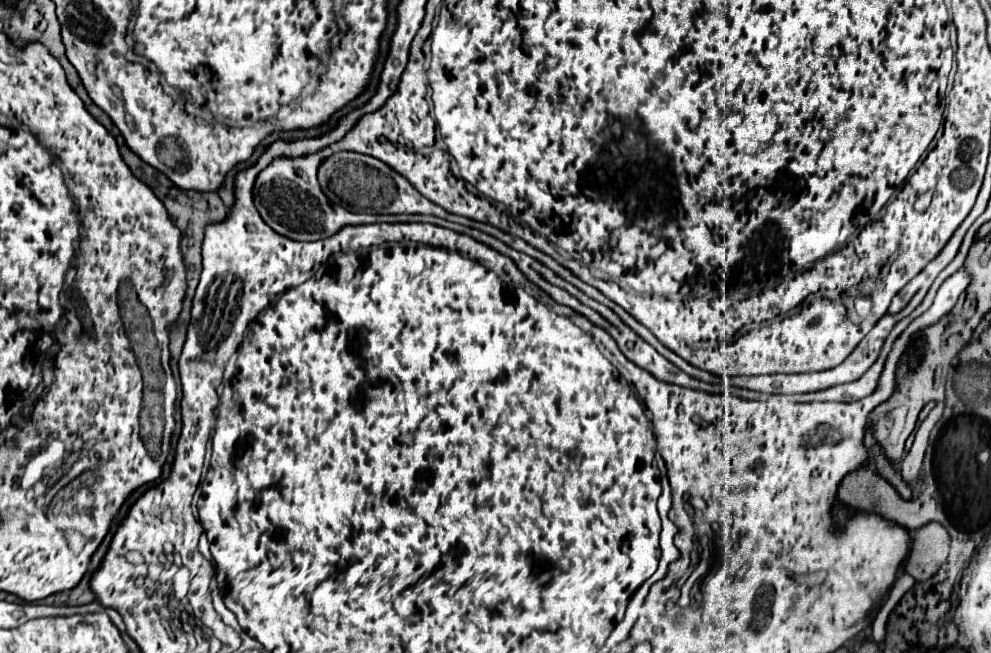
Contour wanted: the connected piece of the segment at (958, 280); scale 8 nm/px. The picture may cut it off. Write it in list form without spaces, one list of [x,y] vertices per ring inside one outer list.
[[[957,271],[953,273],[949,279],[943,281],[943,285],[939,287],[937,295],[935,295],[935,301],[933,305],[915,321],[915,325],[911,327],[927,327],[927,325],[933,325],[937,323],[945,313],[949,313],[953,309],[953,305],[957,303],[957,297],[965,291],[965,287],[969,285],[969,275],[965,271]]]

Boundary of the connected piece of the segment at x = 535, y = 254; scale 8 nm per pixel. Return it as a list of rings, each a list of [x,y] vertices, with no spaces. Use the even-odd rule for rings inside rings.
[[[337,151],[333,153],[331,157],[327,157],[321,165],[319,165],[319,171],[317,171],[317,177],[319,177],[319,185],[321,185],[321,191],[329,197],[331,203],[337,203],[341,207],[345,207],[347,211],[353,211],[353,213],[423,213],[423,215],[435,215],[435,217],[441,217],[441,219],[447,219],[447,221],[455,221],[455,223],[461,223],[461,225],[467,225],[467,227],[475,227],[483,233],[489,233],[497,239],[501,239],[505,245],[517,249],[517,251],[523,251],[527,255],[531,255],[533,259],[541,261],[543,265],[547,265],[549,269],[553,269],[561,279],[573,283],[575,287],[579,287],[585,295],[589,295],[591,299],[607,305],[607,297],[605,295],[599,295],[599,291],[595,291],[595,287],[587,287],[587,283],[583,283],[579,277],[571,275],[571,271],[567,271],[563,265],[555,263],[549,255],[537,251],[535,247],[531,247],[529,243],[517,239],[517,237],[511,237],[491,225],[485,225],[485,223],[477,223],[477,221],[471,221],[471,219],[465,219],[465,217],[457,217],[457,215],[451,215],[447,211],[443,211],[441,207],[433,205],[431,201],[427,201],[419,191],[415,191],[407,179],[403,179],[401,175],[397,175],[389,165],[385,165],[383,161],[379,159],[373,159],[369,155],[359,155],[359,153],[353,153],[353,151]]]

